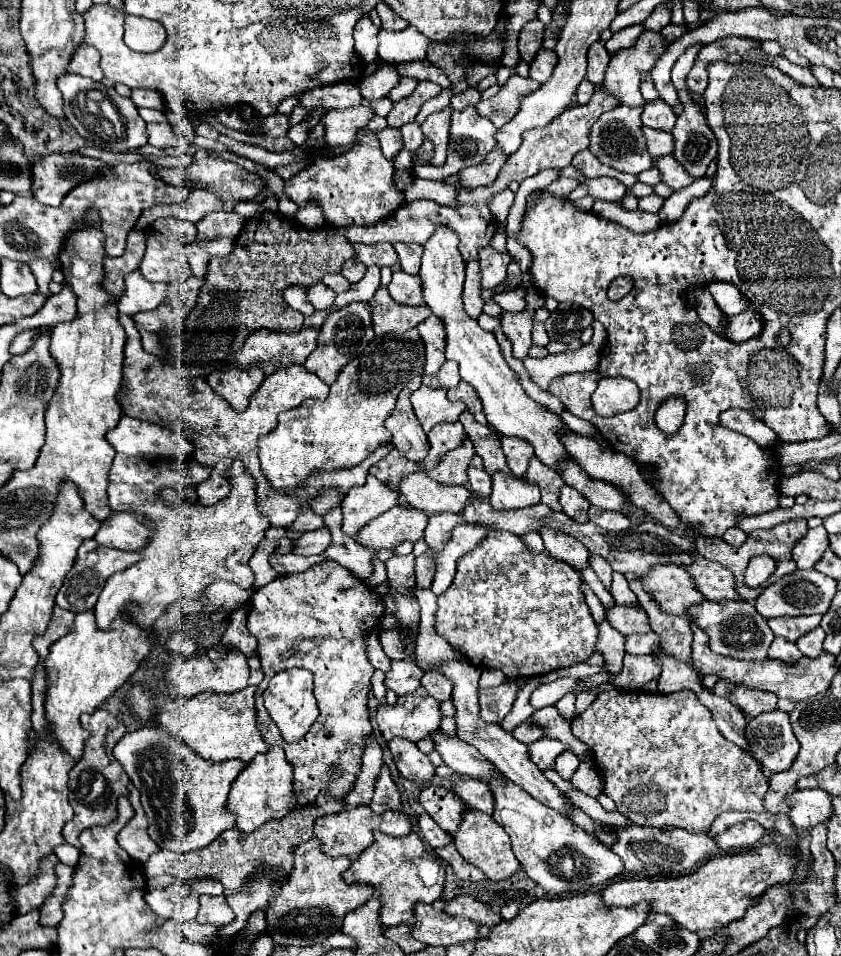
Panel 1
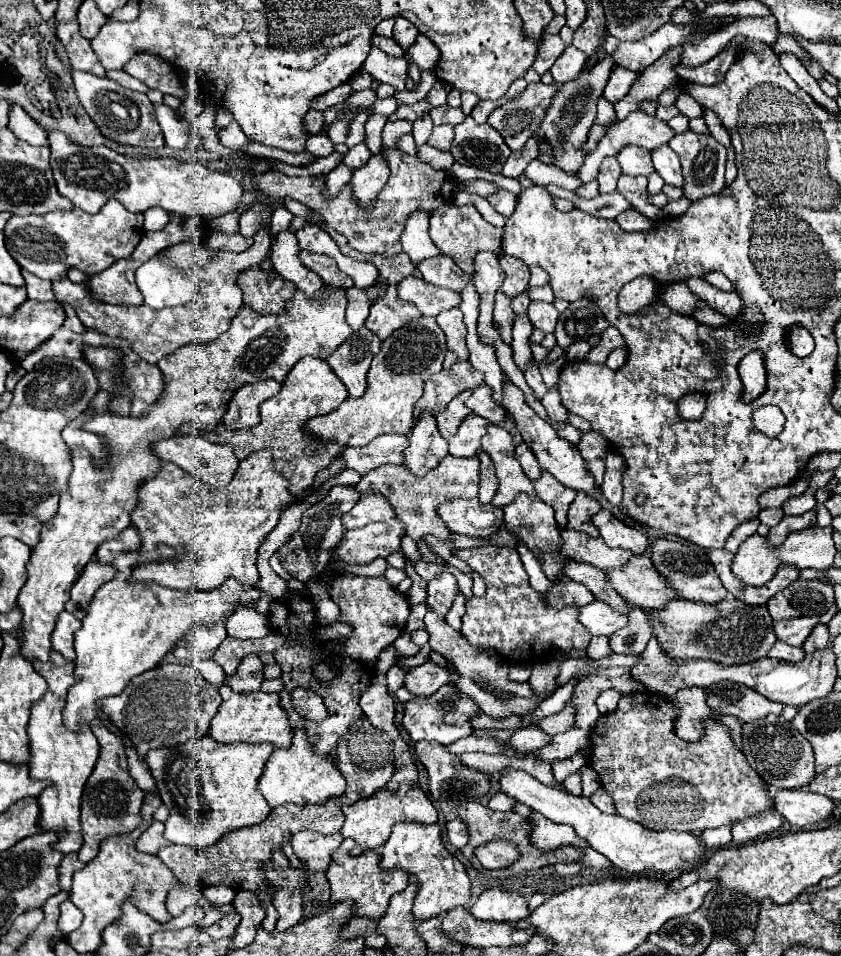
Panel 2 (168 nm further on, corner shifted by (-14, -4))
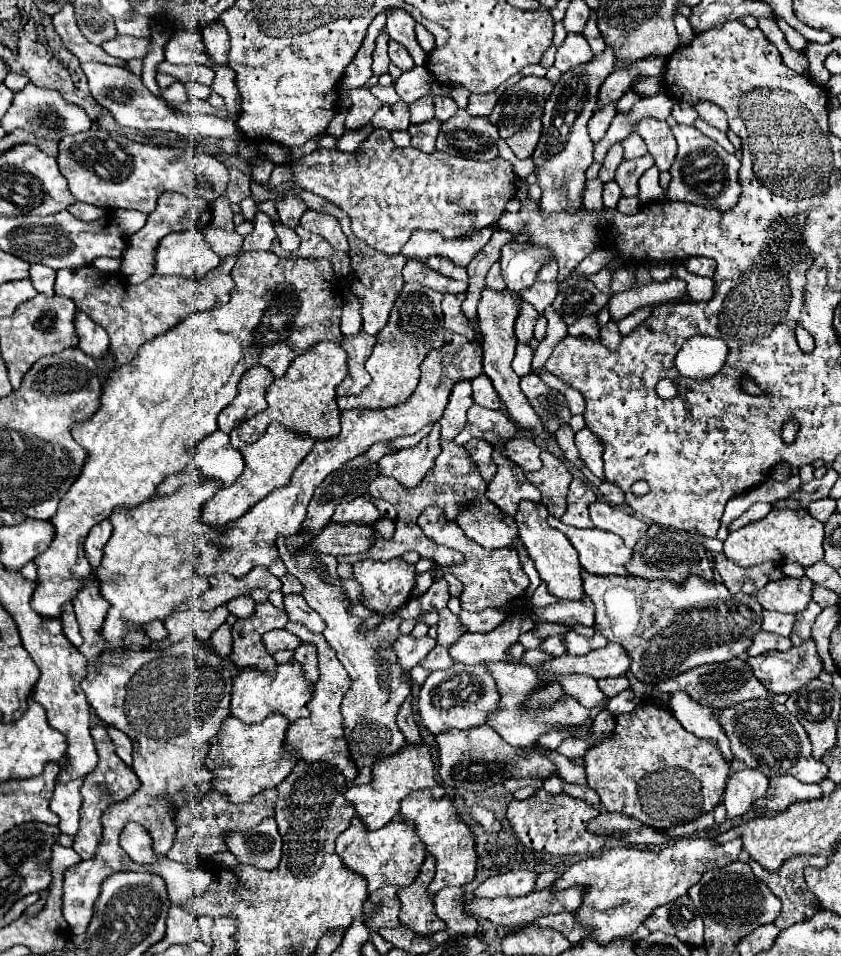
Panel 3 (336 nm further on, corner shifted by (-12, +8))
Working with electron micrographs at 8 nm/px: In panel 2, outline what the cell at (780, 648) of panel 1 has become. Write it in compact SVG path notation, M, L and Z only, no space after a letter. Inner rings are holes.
M778 642L776 646L772 646L772 650L770 650L768 656L778 658L778 660L784 660L784 662L800 662L804 658L804 650L802 648L788 646L784 642Z

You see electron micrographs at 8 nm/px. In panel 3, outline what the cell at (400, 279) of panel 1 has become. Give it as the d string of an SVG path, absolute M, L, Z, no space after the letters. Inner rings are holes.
M408 260L404 270L404 282L418 282L418 284L426 284L428 288L434 288L442 294L460 294L460 292L466 292L468 284L466 282L456 282L452 278L446 278L438 272L434 272L432 268L428 268L422 260Z

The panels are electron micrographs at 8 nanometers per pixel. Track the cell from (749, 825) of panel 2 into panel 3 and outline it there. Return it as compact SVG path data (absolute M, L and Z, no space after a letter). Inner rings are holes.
M740 768L736 770L726 784L724 804L728 810L728 818L742 816L748 812L756 798L764 796L768 790L768 778L756 768Z

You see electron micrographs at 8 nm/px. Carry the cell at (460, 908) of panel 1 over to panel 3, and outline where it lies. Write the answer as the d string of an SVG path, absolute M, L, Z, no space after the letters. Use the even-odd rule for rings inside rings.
M506 872L506 874L498 874L488 878L486 882L482 882L474 894L478 898L498 898L498 896L526 896L528 892L534 890L536 886L536 872Z

